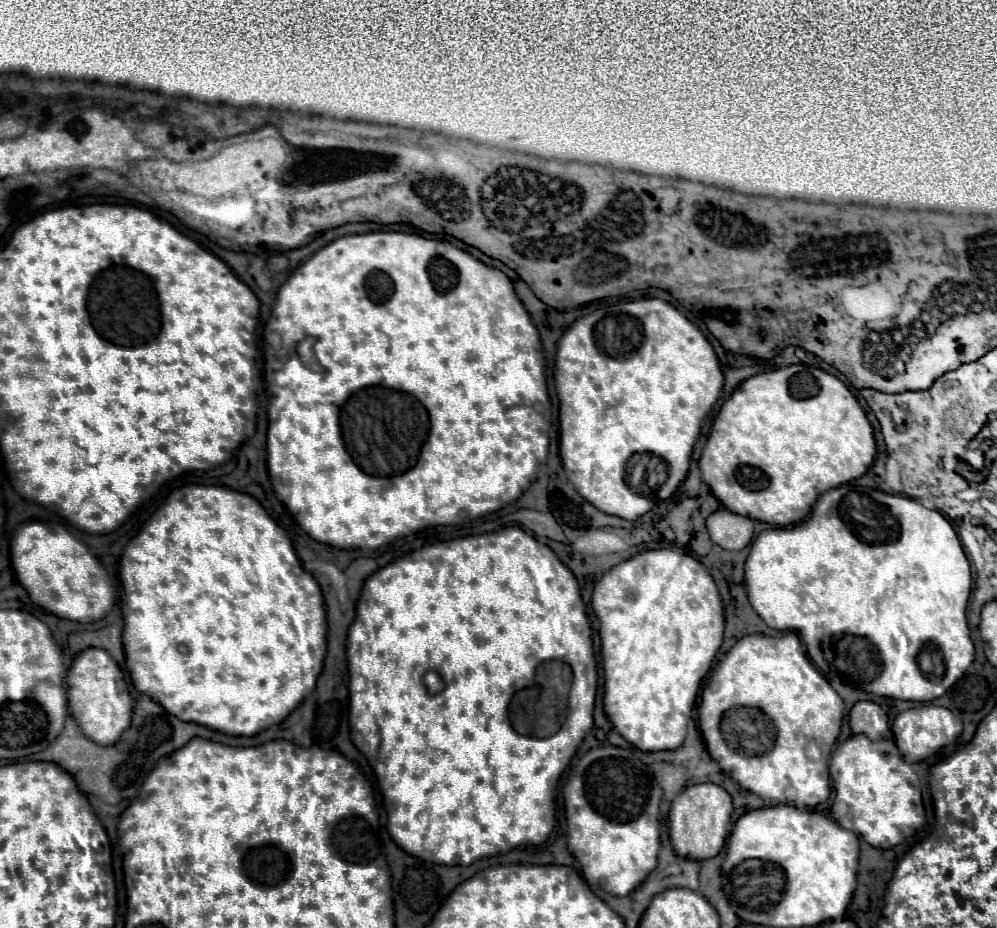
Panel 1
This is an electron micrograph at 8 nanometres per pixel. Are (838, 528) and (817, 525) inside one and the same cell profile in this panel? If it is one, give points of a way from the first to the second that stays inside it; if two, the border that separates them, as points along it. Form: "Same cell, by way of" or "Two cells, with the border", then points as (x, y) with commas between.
Same cell, by way of (825, 524)

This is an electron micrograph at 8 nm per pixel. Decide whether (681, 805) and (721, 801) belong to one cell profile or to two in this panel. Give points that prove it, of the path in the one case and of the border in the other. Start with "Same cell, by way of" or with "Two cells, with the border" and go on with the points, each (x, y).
Same cell, by way of (701, 821), (706, 811)

